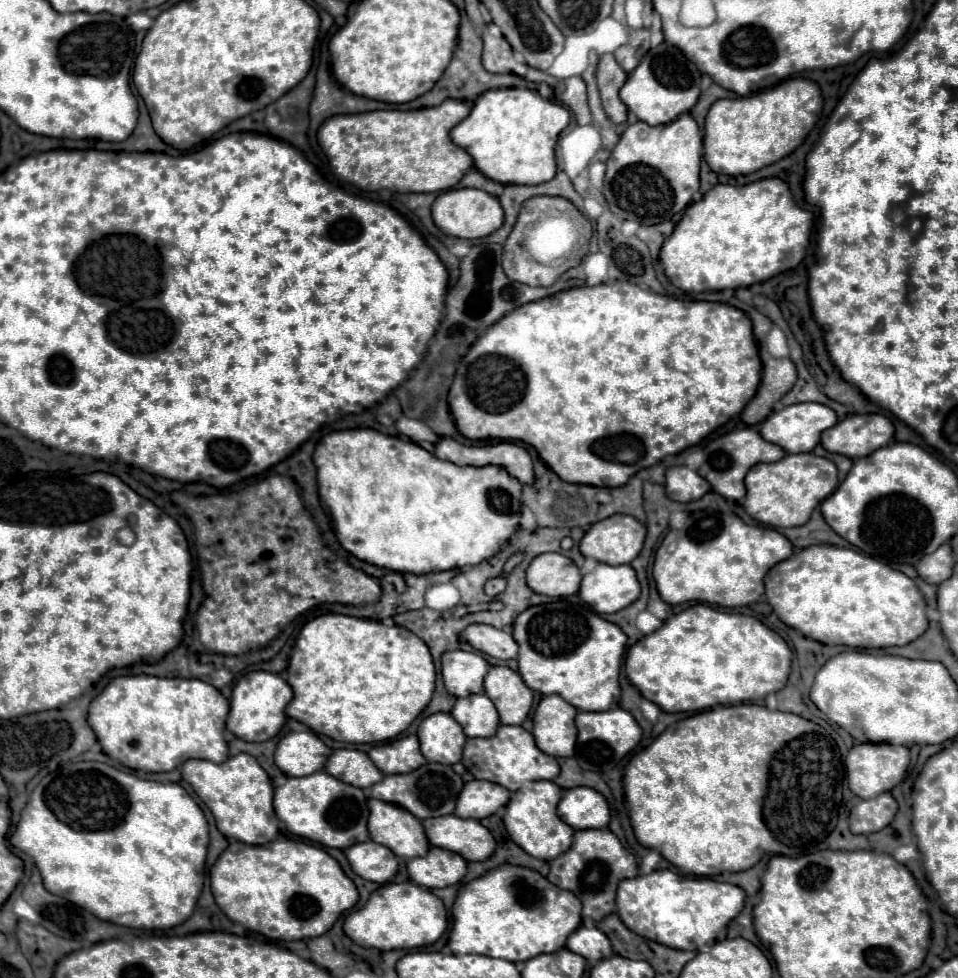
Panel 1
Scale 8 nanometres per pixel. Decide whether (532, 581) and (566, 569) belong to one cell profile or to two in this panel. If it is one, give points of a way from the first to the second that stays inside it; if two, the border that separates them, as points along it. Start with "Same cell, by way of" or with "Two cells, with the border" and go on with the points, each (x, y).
Same cell, by way of (549, 571)

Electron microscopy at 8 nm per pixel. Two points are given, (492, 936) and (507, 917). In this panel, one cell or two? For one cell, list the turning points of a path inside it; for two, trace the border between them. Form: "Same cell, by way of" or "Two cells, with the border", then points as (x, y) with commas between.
Same cell, by way of (491, 934)

